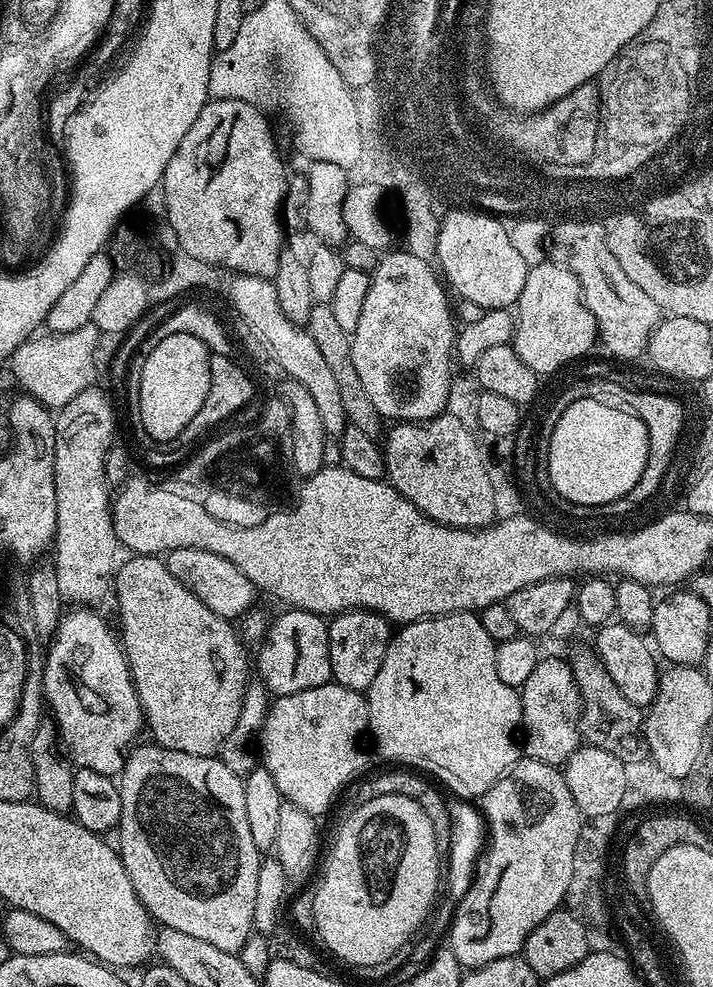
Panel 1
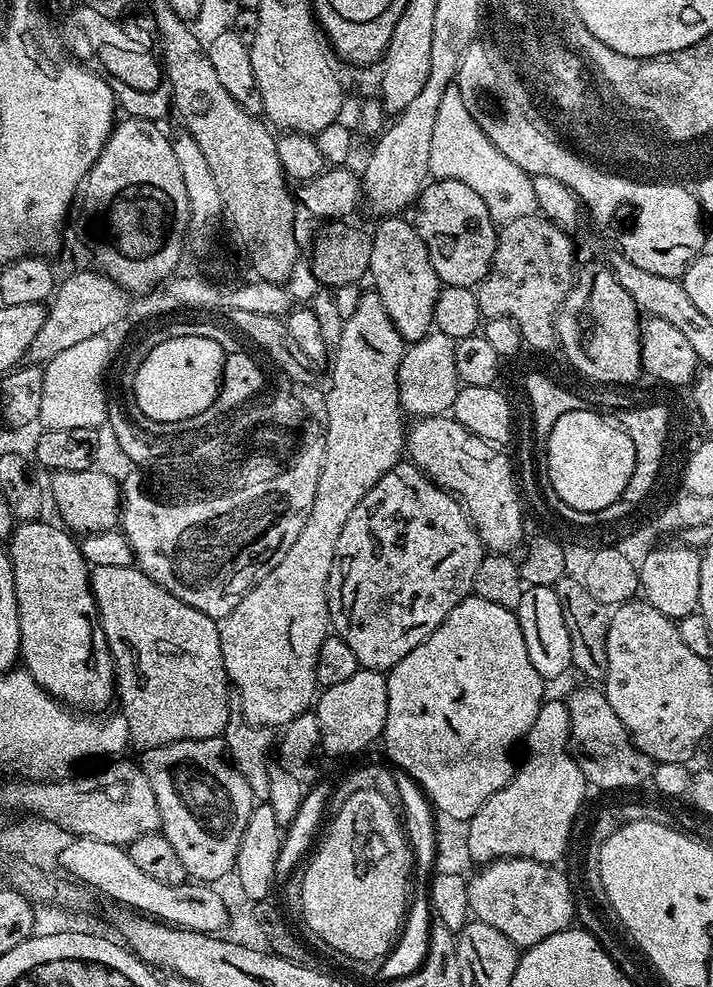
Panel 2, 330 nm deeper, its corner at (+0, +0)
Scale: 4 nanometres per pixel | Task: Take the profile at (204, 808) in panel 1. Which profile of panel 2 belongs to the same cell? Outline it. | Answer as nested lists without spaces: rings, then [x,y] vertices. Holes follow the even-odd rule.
[[[215,736],[145,748],[141,755],[144,757],[138,760],[146,778],[150,778],[150,786],[154,786],[164,837],[196,882],[217,882],[235,869],[238,846],[254,807],[246,778],[238,774],[225,752],[223,739]]]

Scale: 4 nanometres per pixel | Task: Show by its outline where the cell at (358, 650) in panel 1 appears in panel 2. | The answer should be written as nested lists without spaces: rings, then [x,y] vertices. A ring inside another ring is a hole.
[[[411,462],[395,464],[386,474],[382,474],[382,478],[378,478],[370,494],[366,494],[366,498],[362,498],[362,502],[354,506],[350,518],[346,518],[346,526],[342,526],[342,534],[338,534],[338,546],[334,550],[334,566],[328,579],[328,619],[331,631],[340,636],[342,642],[350,646],[350,650],[354,650],[354,658],[358,658],[360,668],[372,668],[376,672],[387,673],[389,668],[402,662],[402,658],[406,658],[406,654],[410,654],[414,646],[421,644],[444,621],[446,614],[450,614],[450,610],[454,610],[454,606],[458,606],[458,602],[465,600],[472,592],[474,574],[478,571],[484,555],[471,530],[471,522],[461,516],[460,507],[452,497],[452,493],[439,488],[415,464]]]

